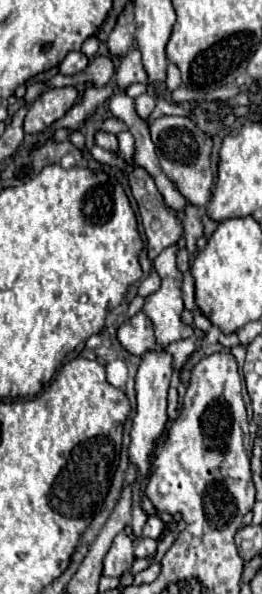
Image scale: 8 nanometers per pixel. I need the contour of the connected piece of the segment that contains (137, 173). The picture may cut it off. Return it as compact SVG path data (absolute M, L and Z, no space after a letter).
M135 167L133 171L123 171L131 193L139 205L145 237L147 237L147 255L153 261L163 249L169 245L177 245L179 237L183 237L183 225L171 207L165 205L163 195L159 193L155 181L143 167Z

